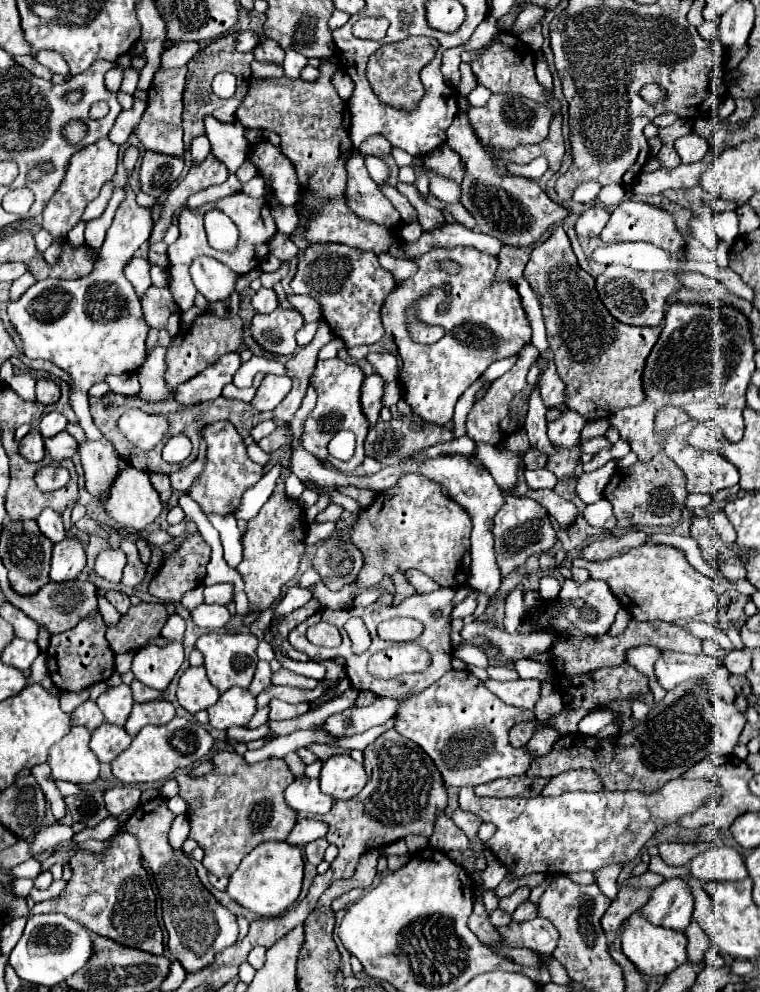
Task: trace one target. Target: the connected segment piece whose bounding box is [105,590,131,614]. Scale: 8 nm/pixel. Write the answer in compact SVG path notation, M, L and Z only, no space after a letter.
M111 590L111 592L107 592L105 596L107 596L107 600L109 600L109 602L113 602L113 606L117 608L117 612L119 612L119 614L125 614L125 612L129 610L129 606L131 606L129 596L127 596L127 594L123 594L123 592L113 592L113 590Z

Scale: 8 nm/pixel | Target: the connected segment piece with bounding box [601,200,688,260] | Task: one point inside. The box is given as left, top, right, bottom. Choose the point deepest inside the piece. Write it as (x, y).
(630, 220)

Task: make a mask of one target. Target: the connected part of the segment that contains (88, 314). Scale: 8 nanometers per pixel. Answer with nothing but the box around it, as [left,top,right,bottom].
[9,186,153,440]

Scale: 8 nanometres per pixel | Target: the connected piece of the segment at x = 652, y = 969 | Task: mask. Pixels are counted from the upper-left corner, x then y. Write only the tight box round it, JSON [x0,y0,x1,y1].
[621,908,687,976]

